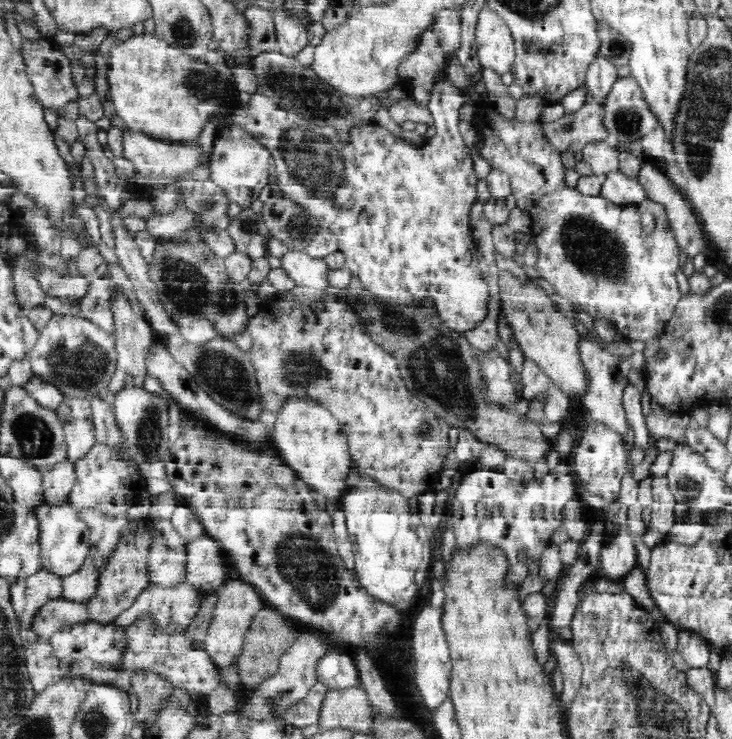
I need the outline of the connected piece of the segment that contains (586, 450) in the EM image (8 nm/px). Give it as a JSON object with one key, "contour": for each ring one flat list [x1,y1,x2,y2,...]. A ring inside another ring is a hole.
{"contour":[[590,418,587,422,587,427,582,435,582,440,580,441,580,446,572,453,573,462,575,463,575,468,577,469,577,474,584,480,586,487,602,499,610,501,611,499,617,498,619,496,620,481,624,478,624,473,626,472,626,466,628,462,628,457,626,457,626,449,622,445,622,439,616,433,600,426,596,425,594,421]]}

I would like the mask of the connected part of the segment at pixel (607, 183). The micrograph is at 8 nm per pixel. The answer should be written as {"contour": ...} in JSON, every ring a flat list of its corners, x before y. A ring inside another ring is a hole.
{"contour":[[618,171,609,172,604,176,600,195,619,205,636,204,646,199,646,192,637,179,626,176]]}

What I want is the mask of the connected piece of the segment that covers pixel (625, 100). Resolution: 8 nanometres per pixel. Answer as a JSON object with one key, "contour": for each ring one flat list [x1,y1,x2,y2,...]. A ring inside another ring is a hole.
{"contour":[[631,76,616,79,612,88,610,88,610,92,604,96,604,100,600,101,599,104,602,125,610,136,610,140,618,147,620,152,629,150,633,142,648,136,652,130,658,128,656,117,648,109,648,104,642,98,640,87]]}

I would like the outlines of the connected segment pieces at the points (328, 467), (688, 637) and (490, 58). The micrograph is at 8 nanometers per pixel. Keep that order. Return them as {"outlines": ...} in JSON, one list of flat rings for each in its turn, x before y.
{"outlines":[[[286,396,275,414,276,454,282,463,290,467,314,492,337,501,346,488,344,476,349,472,352,458,346,433,341,432,337,418,324,405,308,396]],[[687,628,677,629,678,654,693,668,704,668,708,664,710,644,700,634]],[[483,6,474,26,474,49,484,69,498,74,508,72,515,60,513,36,506,22,497,12]]]}

